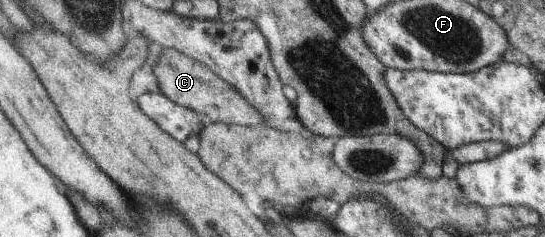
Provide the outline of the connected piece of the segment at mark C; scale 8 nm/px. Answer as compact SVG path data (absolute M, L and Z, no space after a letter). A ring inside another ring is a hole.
M174 48L163 49L153 65L161 93L174 103L202 113L211 123L224 122L239 126L264 126L266 119L261 113L223 77L203 63Z

